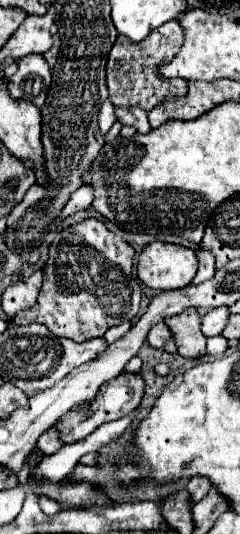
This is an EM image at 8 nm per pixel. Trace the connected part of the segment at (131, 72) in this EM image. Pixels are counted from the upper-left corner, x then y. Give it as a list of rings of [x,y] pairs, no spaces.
[[[169,21],[161,25],[157,31],[151,31],[141,43],[133,43],[131,39],[125,39],[125,35],[119,35],[107,61],[107,87],[109,87],[109,101],[115,107],[125,105],[139,105],[145,111],[151,111],[157,103],[181,97],[185,95],[187,81],[183,79],[161,79],[157,75],[157,67],[169,59],[181,49],[183,35],[177,21]]]

